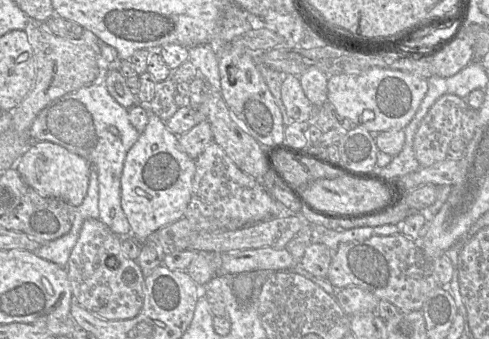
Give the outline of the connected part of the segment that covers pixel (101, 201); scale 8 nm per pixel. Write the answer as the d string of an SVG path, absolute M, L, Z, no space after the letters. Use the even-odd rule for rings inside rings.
M91 83L75 92L68 93L54 100L38 114L30 127L32 139L61 145L68 151L83 157L90 164L87 194L83 202L74 209L74 220L70 231L53 241L42 244L38 250L33 251L38 257L66 268L82 225L87 219L100 219L121 238L131 236L131 226L121 206L121 176L126 155L136 143L140 134L129 121L128 109L115 101L103 83Z

